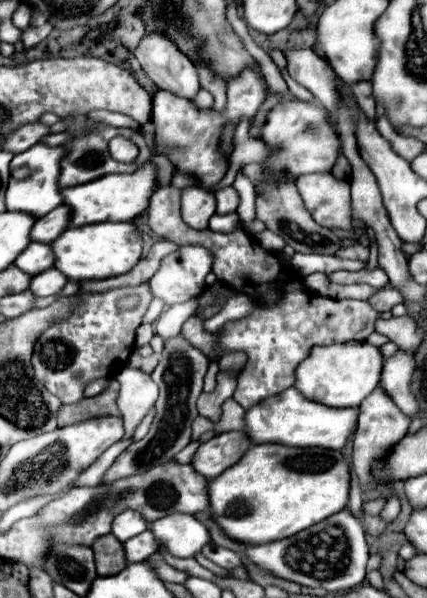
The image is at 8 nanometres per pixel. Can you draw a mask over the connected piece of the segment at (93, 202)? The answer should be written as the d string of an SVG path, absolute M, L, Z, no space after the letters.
M144 165L138 169L138 173L130 175L104 175L94 181L76 185L76 187L64 187L62 197L64 205L70 205L70 227L82 227L88 223L104 223L104 221L132 221L142 211L146 211L148 201L152 197L154 189L154 165Z

